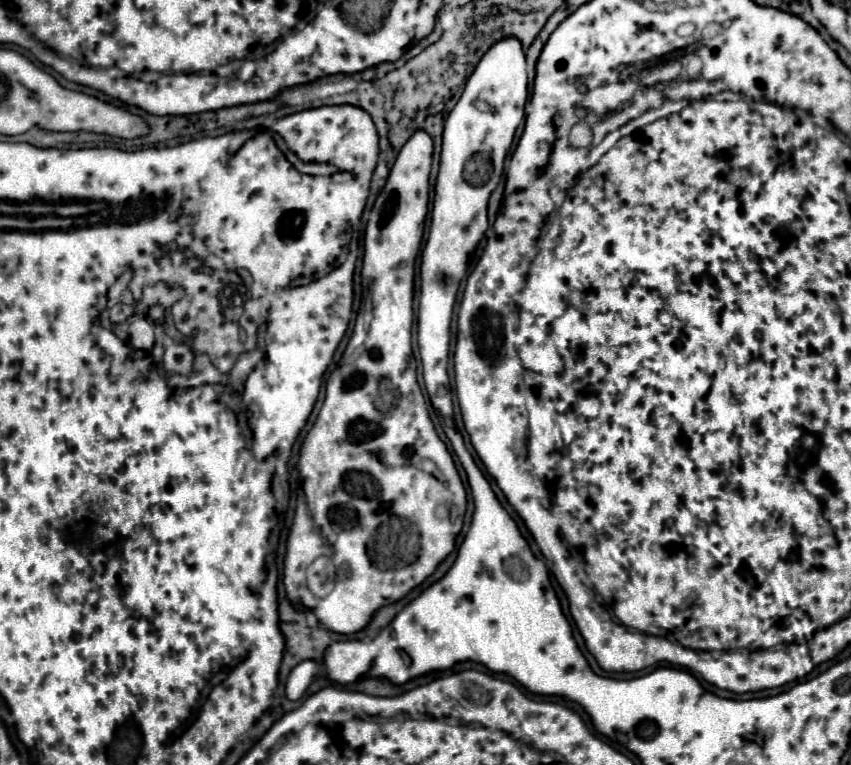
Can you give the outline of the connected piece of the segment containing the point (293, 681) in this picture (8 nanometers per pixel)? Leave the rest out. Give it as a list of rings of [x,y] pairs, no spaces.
[[[309,660],[301,662],[295,670],[291,670],[287,686],[285,686],[287,698],[289,700],[299,700],[317,672],[321,672],[321,664],[315,664],[315,662],[309,662]]]

